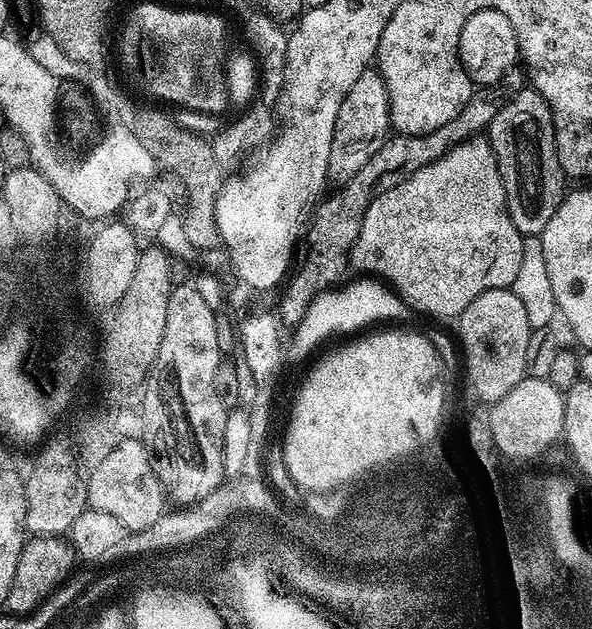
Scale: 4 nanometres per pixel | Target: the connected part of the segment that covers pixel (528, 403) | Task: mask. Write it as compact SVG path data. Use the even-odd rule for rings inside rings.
M526 377L507 393L498 403L489 407L491 428L494 433L495 445L500 454L509 459L533 459L541 455L553 442L562 438L564 394L549 383L548 379Z

